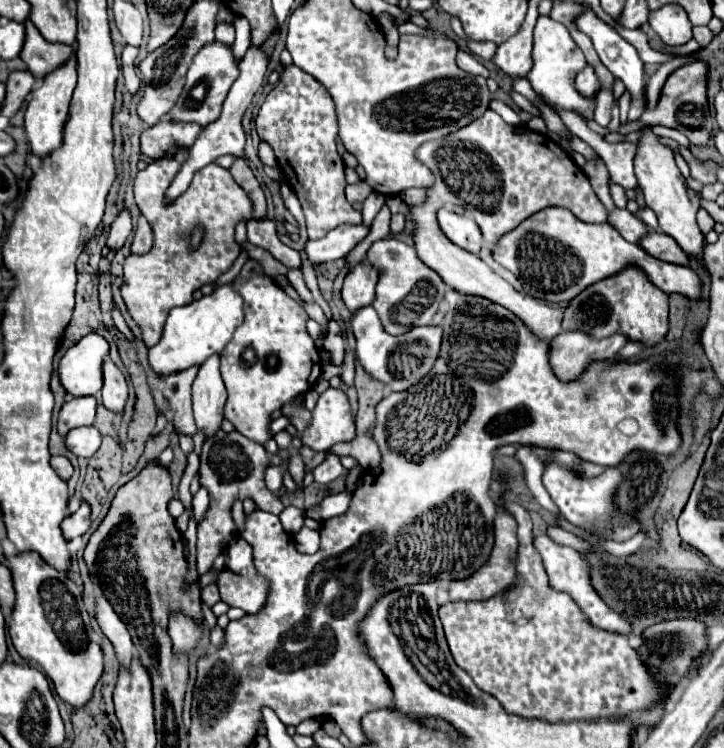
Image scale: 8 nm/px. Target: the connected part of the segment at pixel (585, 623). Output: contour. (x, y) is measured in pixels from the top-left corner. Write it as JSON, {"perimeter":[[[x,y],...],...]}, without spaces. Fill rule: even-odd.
{"perimeter":[[[504,502],[504,508],[518,522],[518,556],[516,556],[516,580],[520,580],[520,598],[516,598],[516,586],[506,594],[492,596],[480,602],[448,602],[440,608],[440,620],[456,664],[466,670],[474,684],[496,696],[506,712],[540,718],[546,722],[566,720],[590,720],[602,716],[624,716],[626,712],[644,710],[664,698],[664,688],[654,684],[648,668],[642,664],[638,652],[628,646],[628,636],[616,632],[600,632],[594,628],[582,610],[566,592],[554,592],[550,588],[542,558],[534,548],[530,514],[514,502]]]}

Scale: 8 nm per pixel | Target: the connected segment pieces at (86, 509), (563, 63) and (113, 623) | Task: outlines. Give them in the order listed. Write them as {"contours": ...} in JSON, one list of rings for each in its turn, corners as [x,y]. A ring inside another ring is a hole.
{"contours":[[[[82,502],[78,512],[64,518],[60,528],[62,528],[62,534],[66,540],[74,540],[74,538],[82,536],[90,528],[90,506],[86,502]]],[[[538,16],[534,26],[534,68],[528,74],[528,80],[534,92],[544,96],[548,102],[570,108],[570,110],[588,108],[590,100],[580,96],[574,90],[574,76],[584,66],[586,66],[586,58],[582,50],[576,46],[576,42],[572,40],[566,26],[562,26],[560,22],[554,22],[550,16]]],[[[96,598],[96,620],[98,620],[98,626],[102,628],[104,636],[112,642],[120,668],[130,668],[130,660],[134,656],[130,632],[122,624],[120,616],[114,612],[114,608],[108,604],[106,598]]]]}

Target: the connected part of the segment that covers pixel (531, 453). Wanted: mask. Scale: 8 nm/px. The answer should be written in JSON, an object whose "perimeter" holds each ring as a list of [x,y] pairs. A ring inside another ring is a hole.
{"perimeter":[[[522,446],[516,452],[516,458],[522,462],[524,472],[526,472],[526,484],[532,492],[532,496],[538,500],[538,504],[550,512],[558,512],[556,504],[552,502],[552,498],[548,496],[546,488],[542,486],[542,475],[547,459],[550,457],[550,451],[539,448],[526,448]]]}

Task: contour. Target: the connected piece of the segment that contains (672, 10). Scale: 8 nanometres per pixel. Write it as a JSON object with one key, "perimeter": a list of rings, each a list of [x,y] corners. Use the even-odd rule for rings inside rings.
{"perimeter":[[[668,4],[650,12],[648,24],[666,46],[680,46],[692,38],[692,24],[686,10],[678,4]]]}

